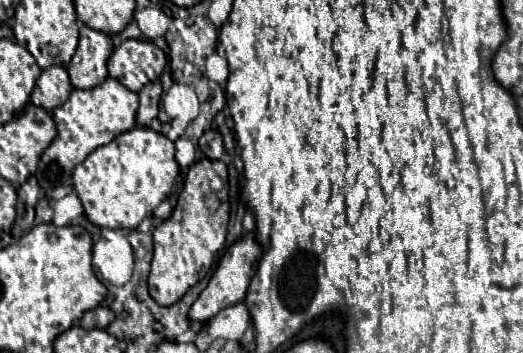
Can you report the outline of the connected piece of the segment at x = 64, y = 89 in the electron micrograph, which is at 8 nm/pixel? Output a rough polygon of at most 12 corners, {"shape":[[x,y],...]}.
{"shape":[[65,66],[43,70],[31,103],[47,112],[73,90]]}

